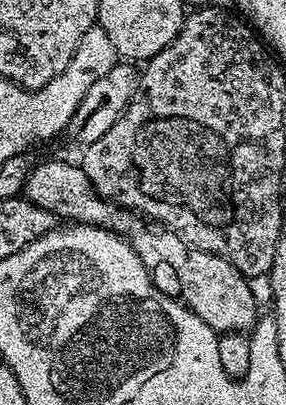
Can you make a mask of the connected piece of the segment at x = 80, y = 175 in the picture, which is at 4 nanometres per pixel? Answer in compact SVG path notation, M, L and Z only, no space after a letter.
M53 158L32 167L25 177L24 197L39 208L51 212L59 220L82 226L99 226L120 234L143 260L143 268L164 294L178 299L203 324L218 332L249 332L257 325L259 311L250 279L228 262L211 252L203 252L184 242L175 231L159 222L146 220L142 215L110 202L98 194L76 161L64 162Z

